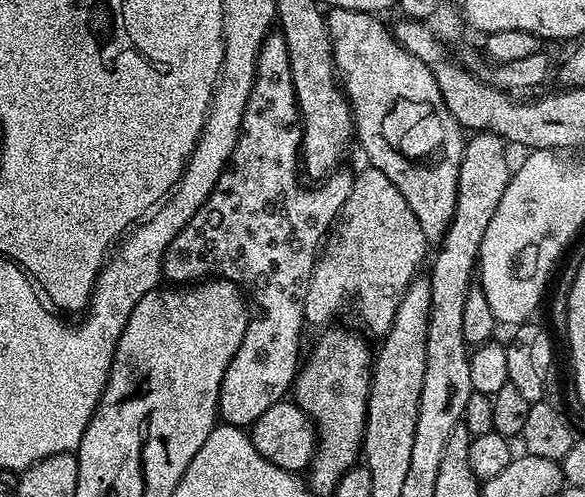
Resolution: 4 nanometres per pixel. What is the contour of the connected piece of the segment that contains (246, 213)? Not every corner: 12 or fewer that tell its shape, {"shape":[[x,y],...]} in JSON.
{"shape":[[260,46],[242,132],[162,259],[254,313],[219,417],[300,371],[306,291],[353,171],[298,181],[288,46]]}

